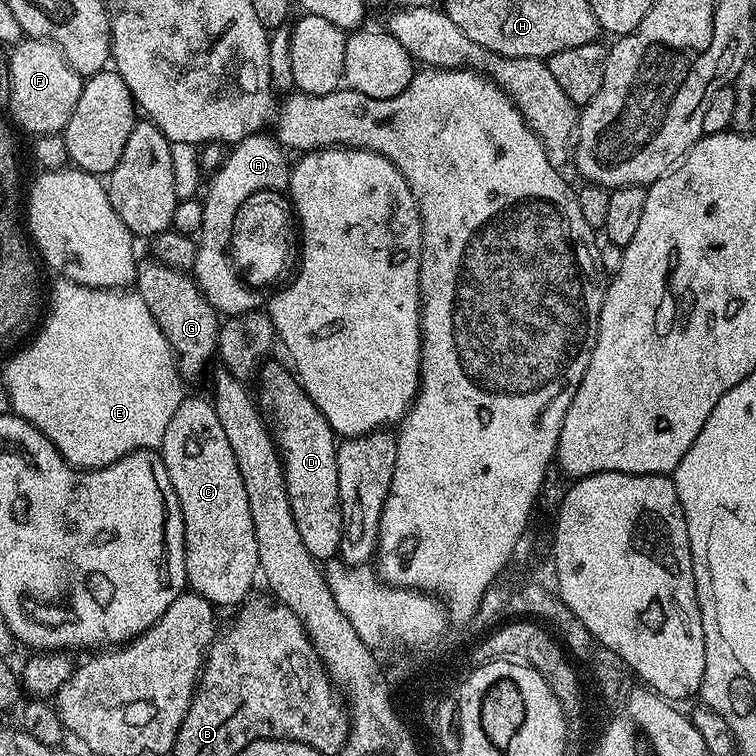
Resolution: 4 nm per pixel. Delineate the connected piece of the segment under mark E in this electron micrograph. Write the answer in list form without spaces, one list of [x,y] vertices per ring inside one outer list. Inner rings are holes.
[[[63,278],[57,279],[57,281],[53,288],[51,285],[52,301],[50,299],[47,301],[46,315],[43,317],[38,331],[31,337],[27,346],[21,347],[7,361],[9,364],[4,368],[2,382],[8,388],[8,402],[14,404],[17,416],[21,416],[26,422],[33,424],[55,446],[58,454],[62,454],[65,462],[71,464],[73,468],[81,470],[105,468],[118,462],[122,457],[129,456],[130,453],[143,448],[159,449],[162,438],[166,434],[166,426],[170,426],[170,418],[174,418],[174,410],[178,410],[178,406],[186,399],[186,391],[184,392],[186,384],[176,368],[176,356],[172,352],[170,342],[166,342],[166,336],[162,334],[162,330],[154,322],[154,316],[150,314],[150,310],[146,310],[146,302],[142,302],[142,298],[134,290],[91,288],[85,284],[75,284],[73,280]]]

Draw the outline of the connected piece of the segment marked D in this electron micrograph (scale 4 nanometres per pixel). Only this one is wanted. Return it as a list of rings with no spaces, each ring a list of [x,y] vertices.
[[[267,363],[261,371],[258,404],[270,421],[270,430],[280,453],[280,463],[284,465],[284,481],[290,498],[290,510],[298,526],[298,534],[302,534],[302,543],[306,545],[309,554],[316,561],[323,562],[333,559],[339,553],[340,540],[344,536],[342,514],[338,502],[338,462],[336,461],[338,437],[333,432],[330,422],[326,422],[322,410],[318,410],[318,406],[314,406],[314,402],[306,395],[304,387],[295,375],[285,365],[284,369],[282,365],[272,363]]]

